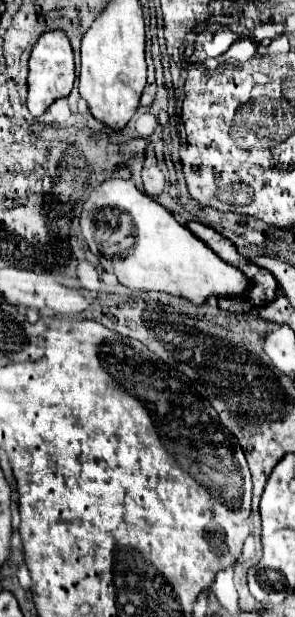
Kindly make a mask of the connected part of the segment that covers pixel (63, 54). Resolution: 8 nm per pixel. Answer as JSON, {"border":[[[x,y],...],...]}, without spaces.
{"border":[[[61,29],[45,31],[37,39],[37,43],[31,51],[31,59],[29,59],[27,107],[29,107],[31,115],[39,117],[55,99],[67,97],[73,89],[73,81],[75,81],[75,63],[73,63],[73,47],[71,47],[67,33]]]}

